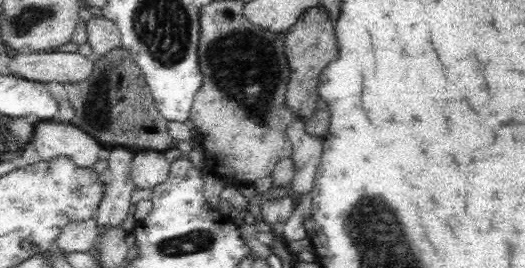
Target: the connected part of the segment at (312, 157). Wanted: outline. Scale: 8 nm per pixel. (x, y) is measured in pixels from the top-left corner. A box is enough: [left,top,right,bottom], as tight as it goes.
[286,119,323,198]

